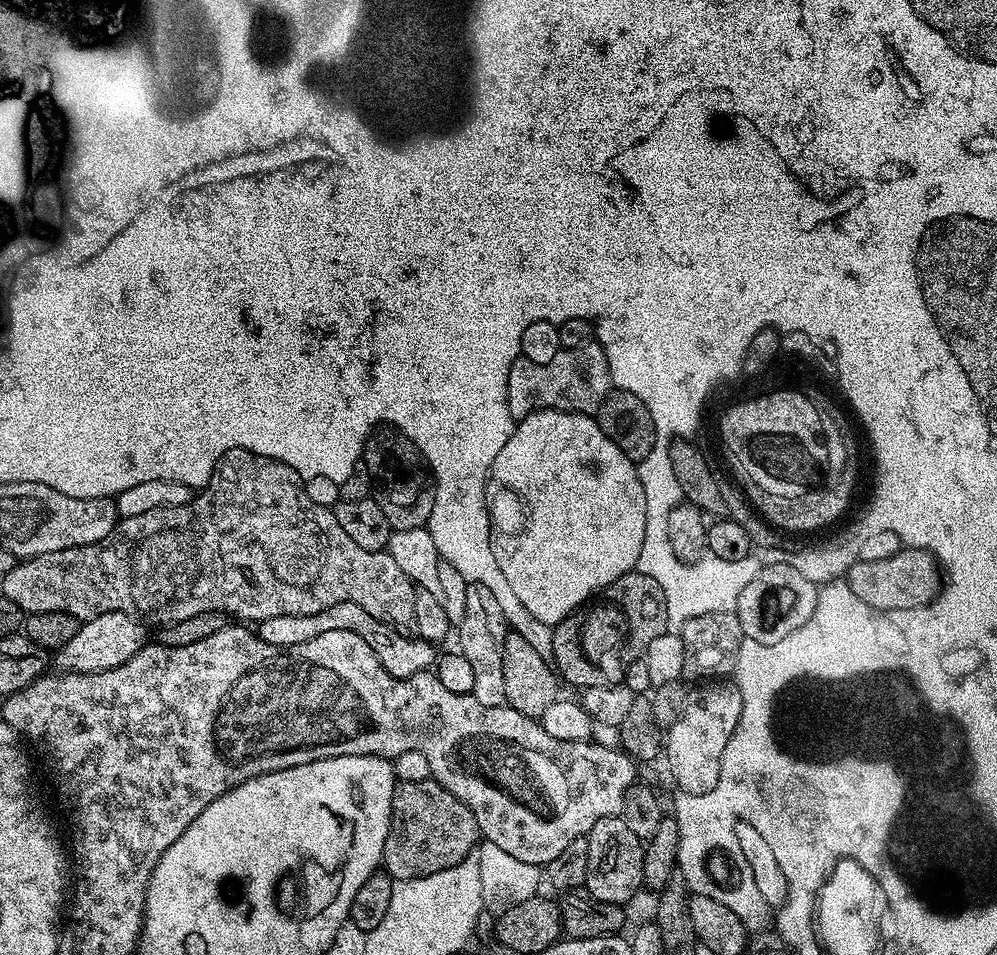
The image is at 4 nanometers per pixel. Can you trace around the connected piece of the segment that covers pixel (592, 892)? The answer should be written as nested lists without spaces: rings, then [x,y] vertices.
[[[623,815],[601,818],[598,822],[594,822],[587,838],[590,850],[590,862],[586,862],[584,879],[587,895],[593,896],[595,900],[624,906],[645,883],[643,878],[645,845],[638,838],[638,834],[634,834],[634,830],[626,826]]]

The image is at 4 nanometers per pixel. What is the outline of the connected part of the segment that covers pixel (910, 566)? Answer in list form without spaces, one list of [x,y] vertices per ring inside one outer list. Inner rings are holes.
[[[907,546],[890,558],[873,562],[859,559],[844,579],[862,602],[880,611],[922,608],[935,599],[942,586],[942,572],[932,554],[922,548]]]

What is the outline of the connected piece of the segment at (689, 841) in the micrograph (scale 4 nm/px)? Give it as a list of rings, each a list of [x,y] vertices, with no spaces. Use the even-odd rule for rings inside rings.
[[[675,789],[674,793],[674,817],[677,820],[679,832],[679,852],[677,856],[677,865],[685,884],[693,895],[708,897],[710,892],[718,896],[718,902],[722,902],[727,909],[733,910],[738,915],[744,925],[749,926],[751,931],[764,930],[772,922],[773,907],[762,898],[762,894],[754,880],[754,874],[744,876],[744,888],[742,890],[730,890],[730,892],[716,892],[712,890],[712,884],[706,878],[706,872],[702,868],[701,855],[709,847],[714,847],[722,838],[732,838],[735,832],[737,821],[732,818],[732,808],[730,802],[724,800],[720,794],[711,794],[710,791],[703,792],[700,795],[690,794],[688,791]]]

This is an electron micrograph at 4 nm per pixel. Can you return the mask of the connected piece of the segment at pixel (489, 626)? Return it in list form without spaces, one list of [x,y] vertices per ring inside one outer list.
[[[468,585],[466,590],[466,612],[458,624],[458,630],[460,630],[458,651],[463,654],[466,662],[470,662],[470,667],[474,669],[474,690],[470,695],[478,702],[482,702],[482,706],[504,704],[506,701],[506,678],[502,678],[502,650],[504,649],[504,640],[510,634],[510,625],[504,619],[502,610],[498,606],[498,598],[494,598],[494,594],[490,590],[486,590],[486,586]]]

